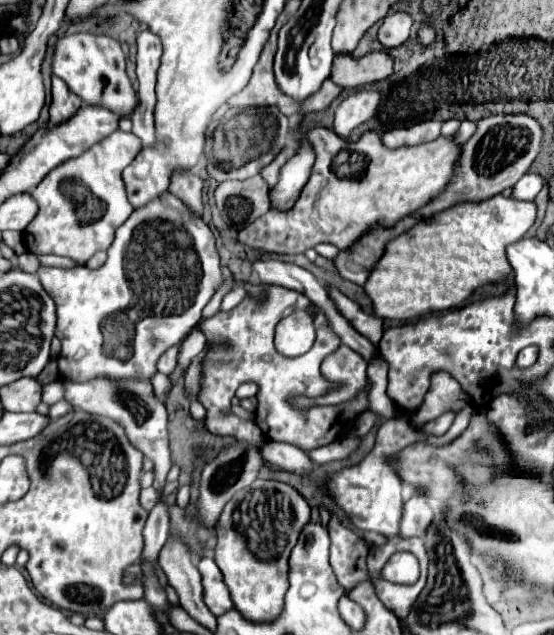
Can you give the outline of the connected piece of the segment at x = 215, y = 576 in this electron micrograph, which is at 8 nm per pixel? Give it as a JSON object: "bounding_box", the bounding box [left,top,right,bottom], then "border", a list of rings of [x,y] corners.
{"bounding_box":[197,556,233,616],"border":[[[213,556],[201,558],[197,562],[197,568],[199,568],[201,578],[203,578],[203,600],[205,600],[207,608],[215,616],[229,612],[233,608],[231,594],[223,582],[223,574],[221,574],[219,566],[215,564],[215,558]]]}

